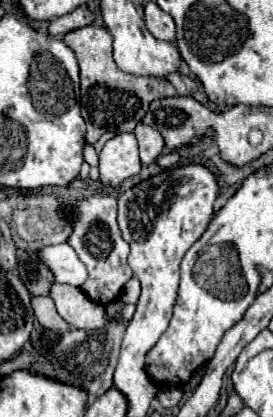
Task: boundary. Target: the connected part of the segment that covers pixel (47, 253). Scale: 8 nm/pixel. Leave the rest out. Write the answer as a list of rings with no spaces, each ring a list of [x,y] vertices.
[[[56,244],[46,246],[40,252],[40,258],[48,264],[48,268],[54,272],[54,280],[60,284],[72,284],[82,286],[88,278],[84,262],[80,262],[78,254],[68,244]]]

